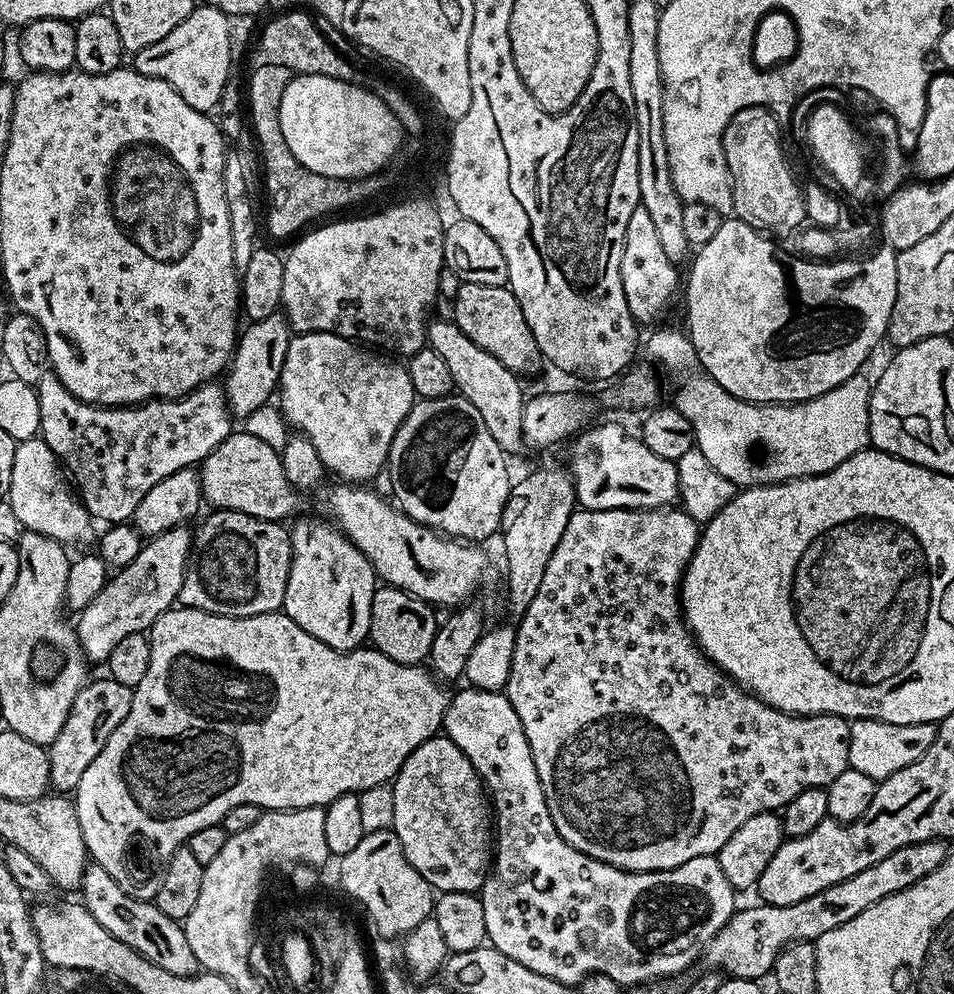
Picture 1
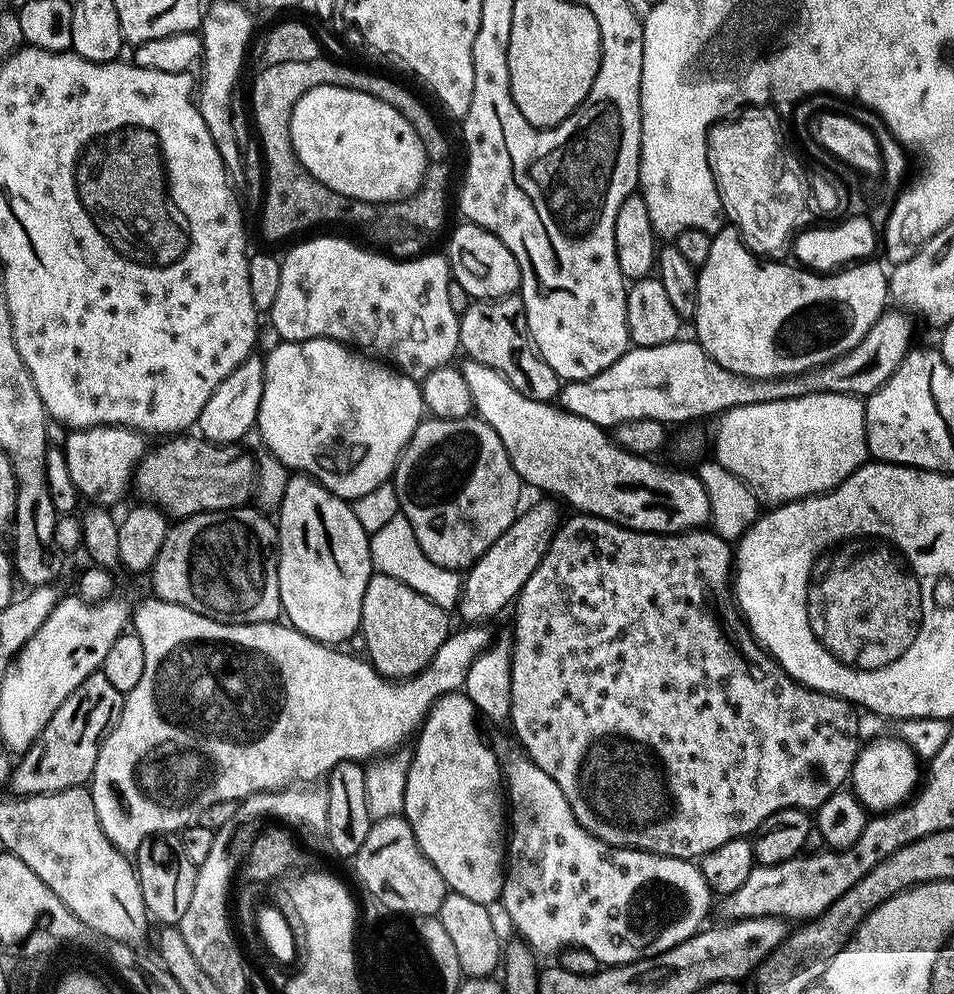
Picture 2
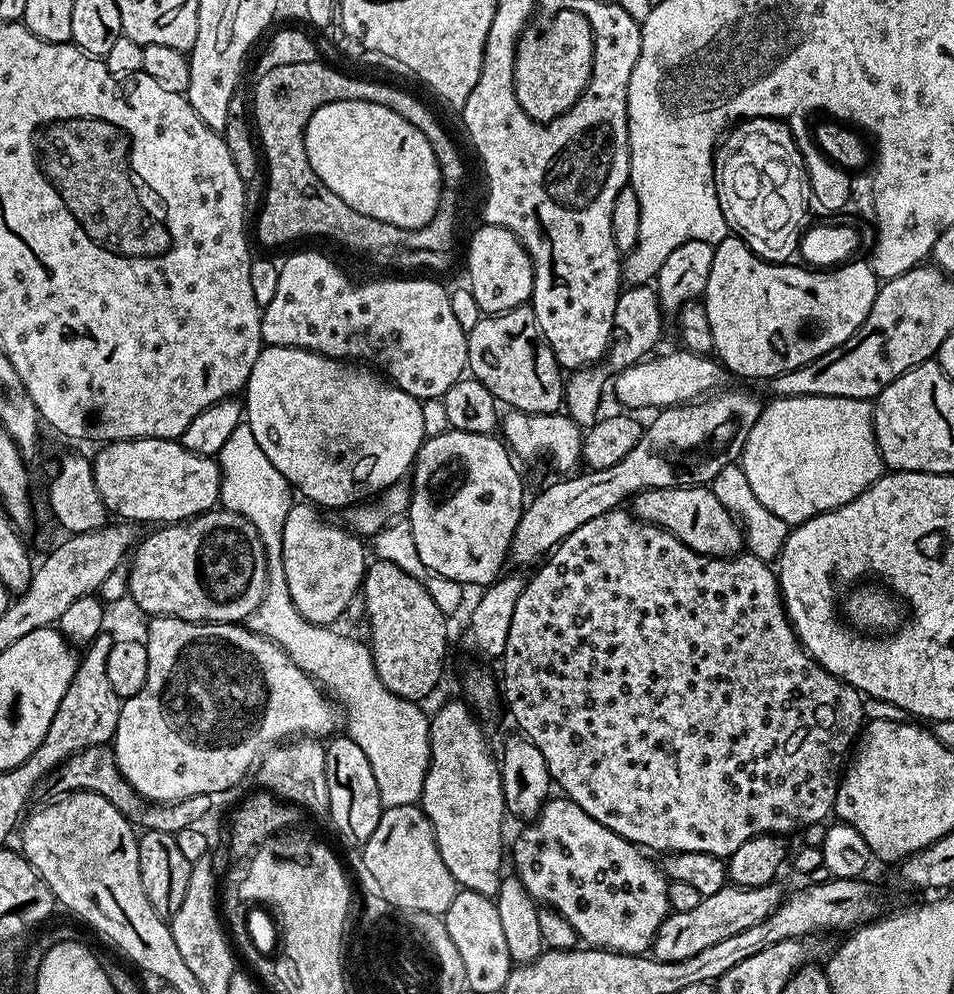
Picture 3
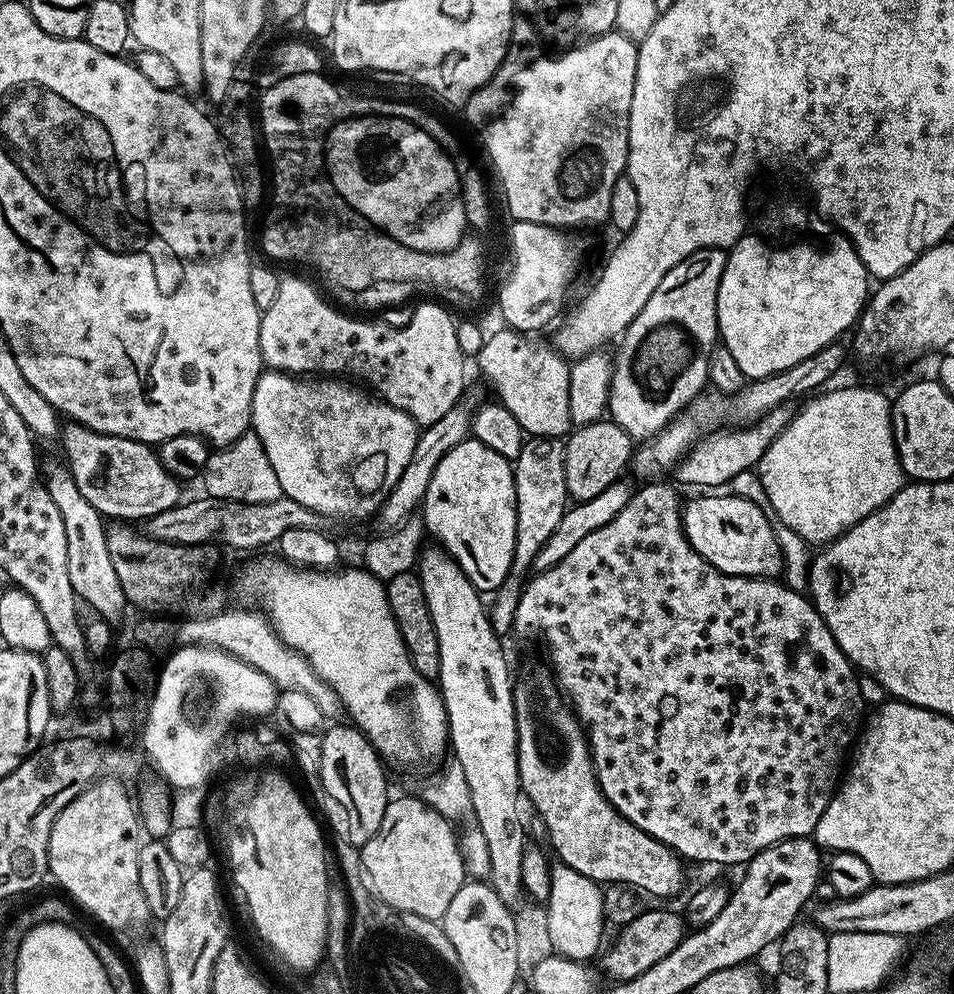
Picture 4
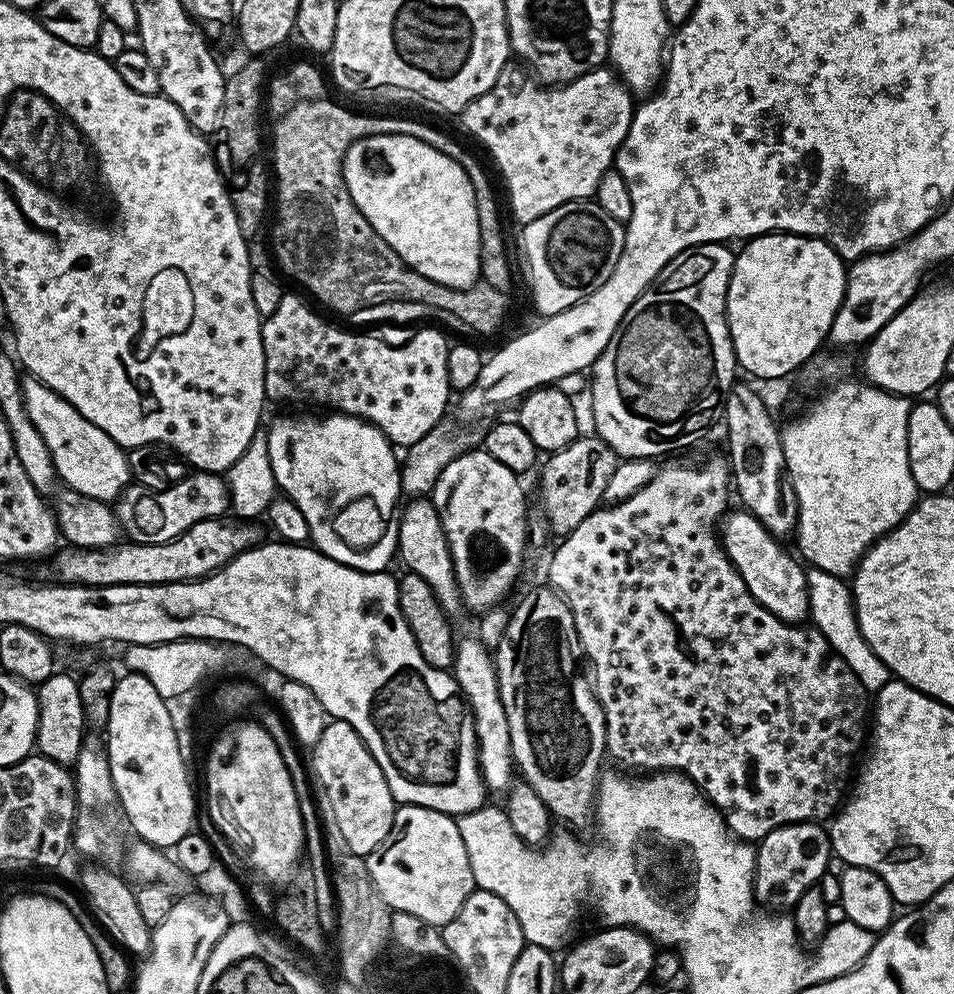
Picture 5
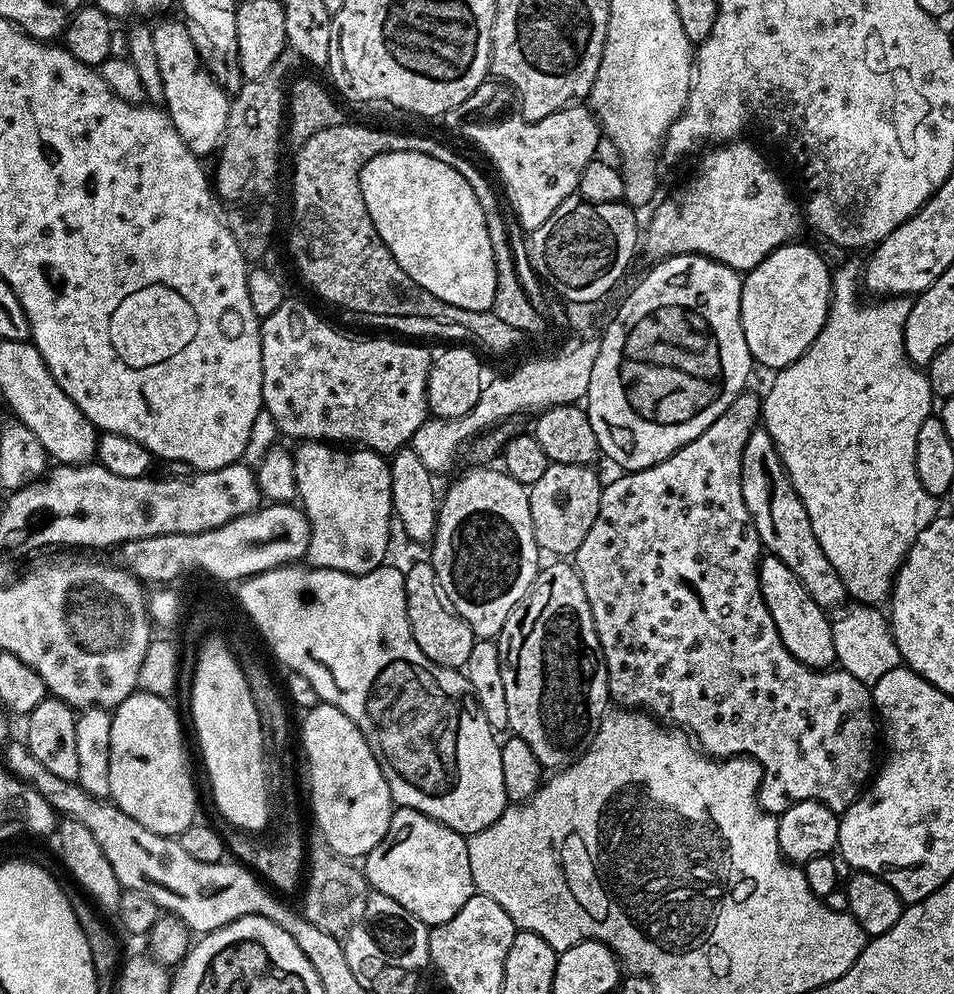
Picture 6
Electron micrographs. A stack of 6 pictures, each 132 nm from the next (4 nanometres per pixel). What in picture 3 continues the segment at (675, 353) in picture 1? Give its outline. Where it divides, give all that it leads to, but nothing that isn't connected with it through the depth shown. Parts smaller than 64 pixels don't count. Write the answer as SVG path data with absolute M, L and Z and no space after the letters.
M782 396L769 401L761 407L760 417L746 438L738 463L758 502L770 514L778 514L790 526L801 524L818 514L846 506L846 502L854 502L858 494L885 475L886 465L876 445L869 401L833 396Z

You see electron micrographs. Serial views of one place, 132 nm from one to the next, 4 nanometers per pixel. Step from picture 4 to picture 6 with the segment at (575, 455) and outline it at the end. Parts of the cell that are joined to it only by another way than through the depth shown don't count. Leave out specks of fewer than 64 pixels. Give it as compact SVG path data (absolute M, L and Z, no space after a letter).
M549 463L546 474L528 488L530 518L534 526L534 538L541 553L552 558L575 557L582 538L590 534L594 518L598 518L598 506L602 491L602 479L595 467L586 464Z

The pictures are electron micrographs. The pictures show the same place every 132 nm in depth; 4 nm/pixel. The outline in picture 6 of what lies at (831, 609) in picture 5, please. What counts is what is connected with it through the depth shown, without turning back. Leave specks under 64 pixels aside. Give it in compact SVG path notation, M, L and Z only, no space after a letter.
M853 603L851 607L845 607L839 613L841 616L832 620L836 664L843 671L854 674L858 682L871 686L882 678L882 674L901 667L900 651L892 637L887 615L879 607L858 603Z

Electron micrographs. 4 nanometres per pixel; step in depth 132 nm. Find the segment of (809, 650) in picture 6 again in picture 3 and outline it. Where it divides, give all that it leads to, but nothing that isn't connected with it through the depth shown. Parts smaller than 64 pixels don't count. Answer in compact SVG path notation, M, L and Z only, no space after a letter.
M708 486L645 488L631 497L630 511L636 519L646 524L657 524L703 556L732 558L737 555L736 551L744 548L744 534L739 523L728 513L726 506L714 498L712 489Z

